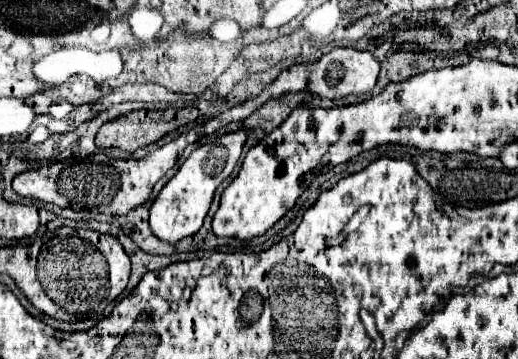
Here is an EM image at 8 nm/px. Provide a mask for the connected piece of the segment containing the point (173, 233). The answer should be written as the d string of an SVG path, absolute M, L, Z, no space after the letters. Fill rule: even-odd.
M245 131L227 133L227 135L217 137L211 143L197 147L187 157L187 161L169 179L169 183L157 193L157 197L151 205L149 225L151 225L151 231L155 237L159 237L161 241L167 241L167 243L177 243L189 235L195 235L201 229L203 219L213 201L215 189L219 187L221 181L225 181L231 175L233 167L237 165L245 139L247 139Z

